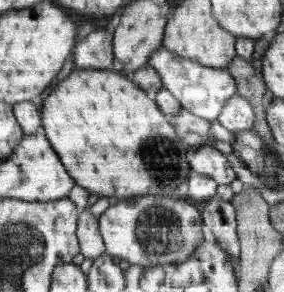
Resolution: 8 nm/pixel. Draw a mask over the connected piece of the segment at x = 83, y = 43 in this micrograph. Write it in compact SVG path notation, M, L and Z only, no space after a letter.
M102 29L91 31L91 34L77 41L74 60L76 70L94 68L94 70L112 71L115 60L114 40L114 33Z

